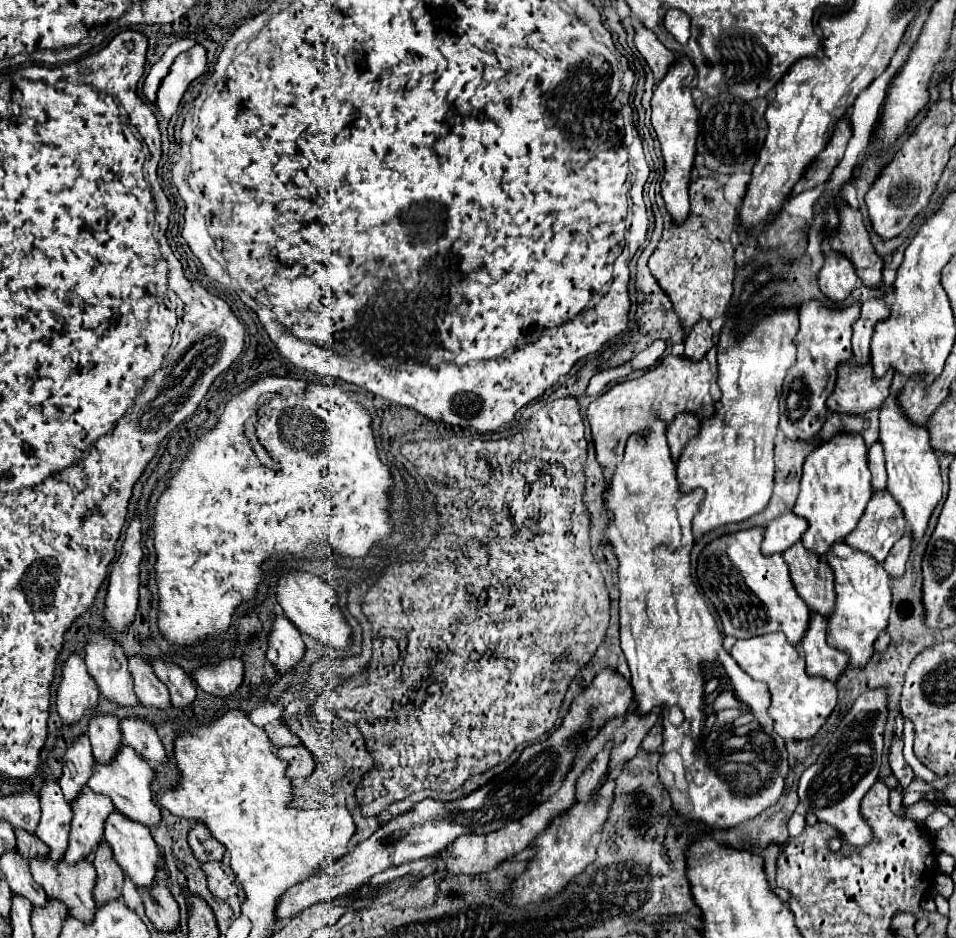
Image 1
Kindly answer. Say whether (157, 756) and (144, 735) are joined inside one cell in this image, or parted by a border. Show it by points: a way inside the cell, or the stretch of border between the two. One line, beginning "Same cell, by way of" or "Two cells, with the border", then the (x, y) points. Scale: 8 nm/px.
Same cell, by way of (150, 742)

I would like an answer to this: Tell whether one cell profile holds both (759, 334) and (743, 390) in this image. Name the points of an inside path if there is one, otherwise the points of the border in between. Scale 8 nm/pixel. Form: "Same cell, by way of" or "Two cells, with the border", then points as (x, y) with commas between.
Same cell, by way of (767, 343), (748, 380)

